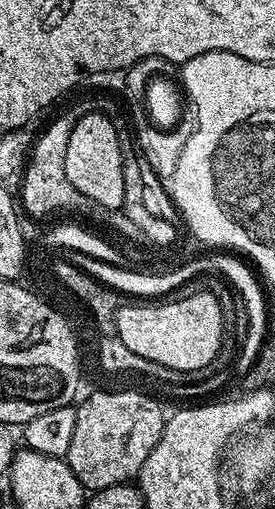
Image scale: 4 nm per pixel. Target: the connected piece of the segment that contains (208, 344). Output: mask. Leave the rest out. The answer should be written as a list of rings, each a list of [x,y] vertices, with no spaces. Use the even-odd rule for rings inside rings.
[[[209,292],[197,293],[184,301],[168,304],[156,301],[153,307],[121,306],[116,317],[115,336],[137,355],[174,370],[192,371],[209,365],[223,339],[222,309]]]

